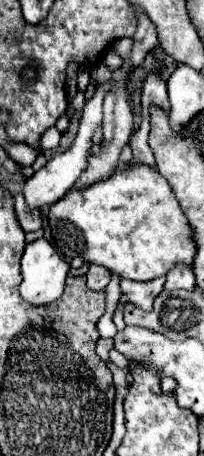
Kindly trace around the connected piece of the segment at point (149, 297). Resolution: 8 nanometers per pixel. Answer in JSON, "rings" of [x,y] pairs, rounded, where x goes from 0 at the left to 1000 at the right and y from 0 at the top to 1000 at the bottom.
{"rings":[[[804,607],[745,612],[745,616],[647,616],[647,612],[598,612],[588,629],[598,643],[627,651],[627,660],[647,660],[657,669],[735,682],[745,678],[745,660],[755,651],[794,638],[804,629]]]}

